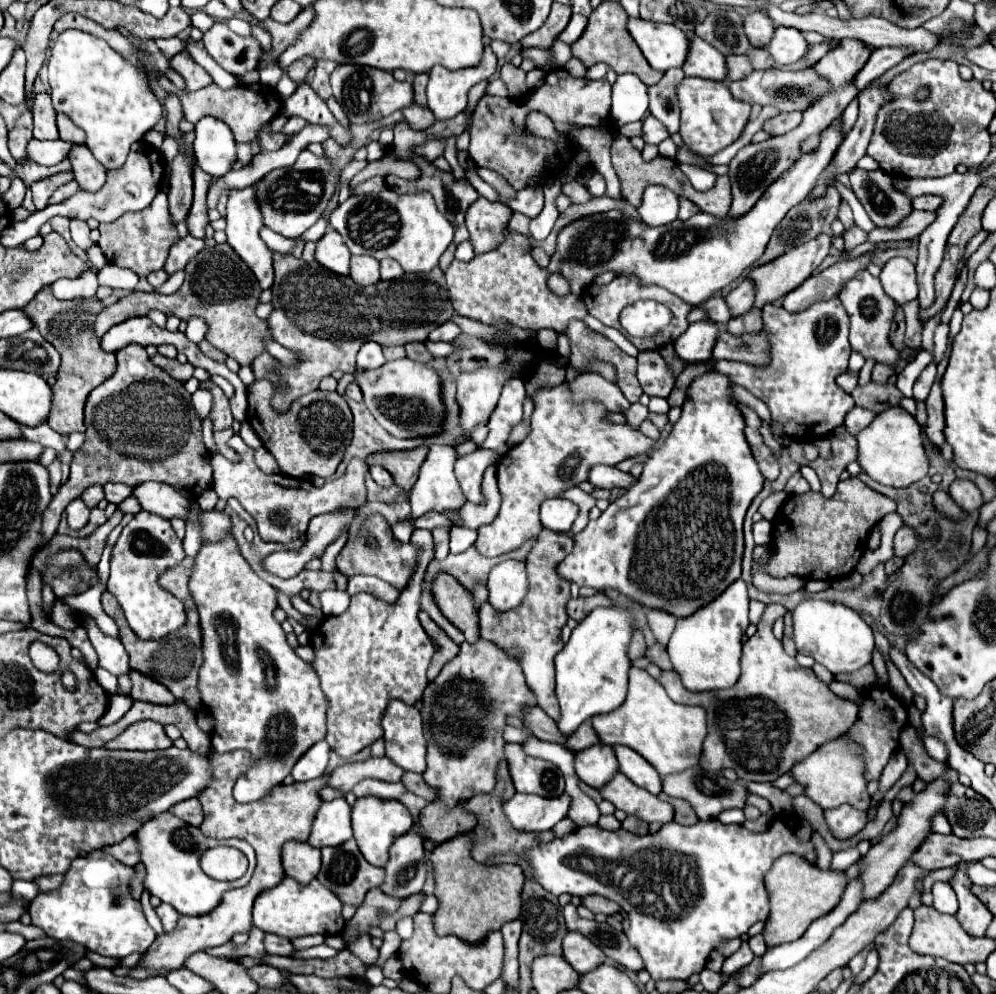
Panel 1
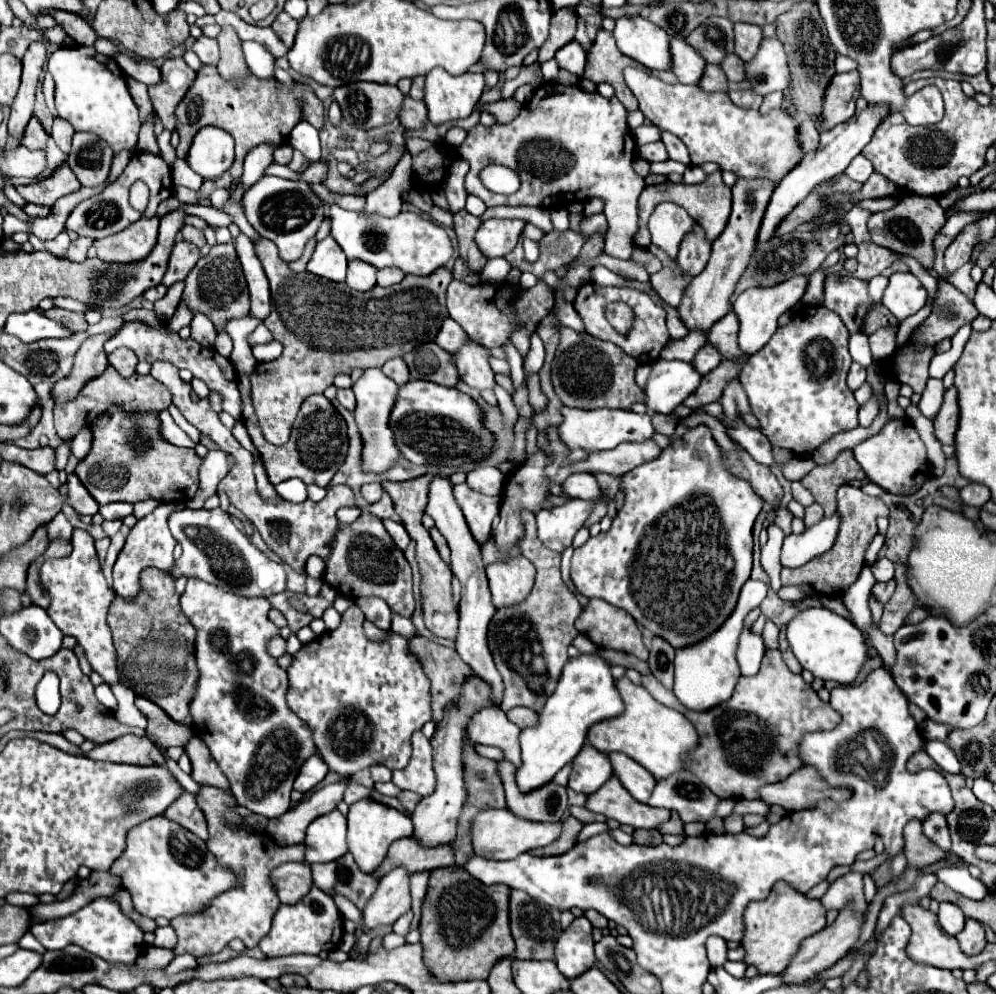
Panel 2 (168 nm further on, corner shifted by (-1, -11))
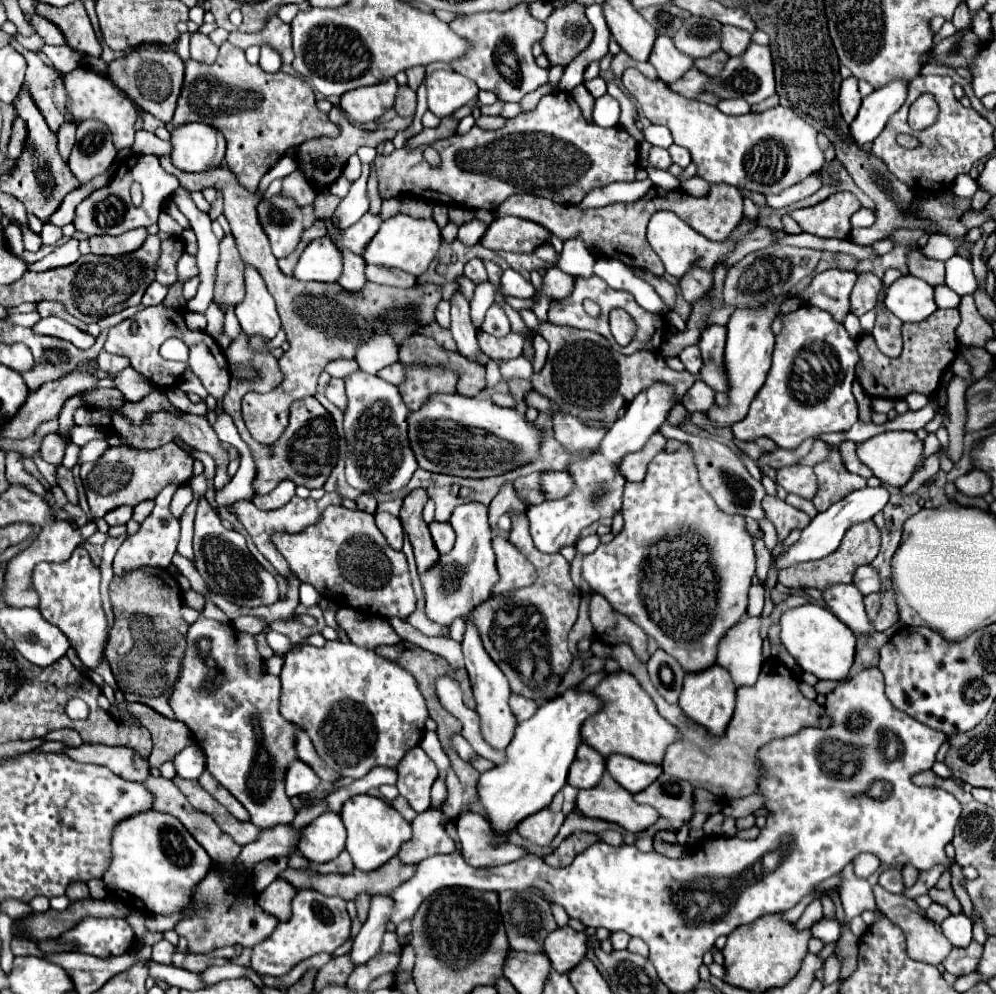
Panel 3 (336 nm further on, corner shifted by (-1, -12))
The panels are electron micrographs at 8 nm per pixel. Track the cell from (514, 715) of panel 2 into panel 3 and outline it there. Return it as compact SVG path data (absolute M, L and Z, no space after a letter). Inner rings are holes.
M512 694L512 696L510 696L510 708L512 708L512 714L514 714L516 722L520 724L520 722L528 720L528 718L536 712L538 704L532 702L532 700L528 700L528 698L522 698L522 696Z

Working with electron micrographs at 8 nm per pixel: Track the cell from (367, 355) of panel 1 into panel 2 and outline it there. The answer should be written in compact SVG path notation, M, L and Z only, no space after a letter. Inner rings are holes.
M366 369L364 375L352 385L352 391L356 395L356 425L362 439L362 471L364 473L384 473L396 465L400 459L400 451L394 441L394 431L388 427L390 413L394 409L396 397L398 397L398 385L392 383L380 369Z

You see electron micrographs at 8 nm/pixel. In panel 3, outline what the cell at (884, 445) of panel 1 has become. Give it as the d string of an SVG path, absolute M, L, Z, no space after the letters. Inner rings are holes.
M882 432L866 442L860 442L856 446L856 454L882 484L900 488L912 478L916 466L922 462L922 448L922 440L914 432Z

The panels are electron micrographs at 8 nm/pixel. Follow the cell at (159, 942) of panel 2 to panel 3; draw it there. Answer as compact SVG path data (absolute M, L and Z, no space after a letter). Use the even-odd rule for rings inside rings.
M160 940L158 944L152 946L152 960L160 962L160 964L170 964L172 954L174 954L174 946L168 940Z

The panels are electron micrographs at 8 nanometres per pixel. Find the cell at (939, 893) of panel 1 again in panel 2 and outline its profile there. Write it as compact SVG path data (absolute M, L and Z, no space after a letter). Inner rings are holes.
M942 903L940 911L938 911L938 923L948 935L958 935L964 929L966 917L960 911L960 907L956 907L952 903Z

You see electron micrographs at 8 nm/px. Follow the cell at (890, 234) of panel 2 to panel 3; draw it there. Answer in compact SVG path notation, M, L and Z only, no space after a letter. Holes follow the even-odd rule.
M914 246L908 252L908 270L910 270L912 276L922 278L930 286L944 284L944 262L924 256L920 246Z

